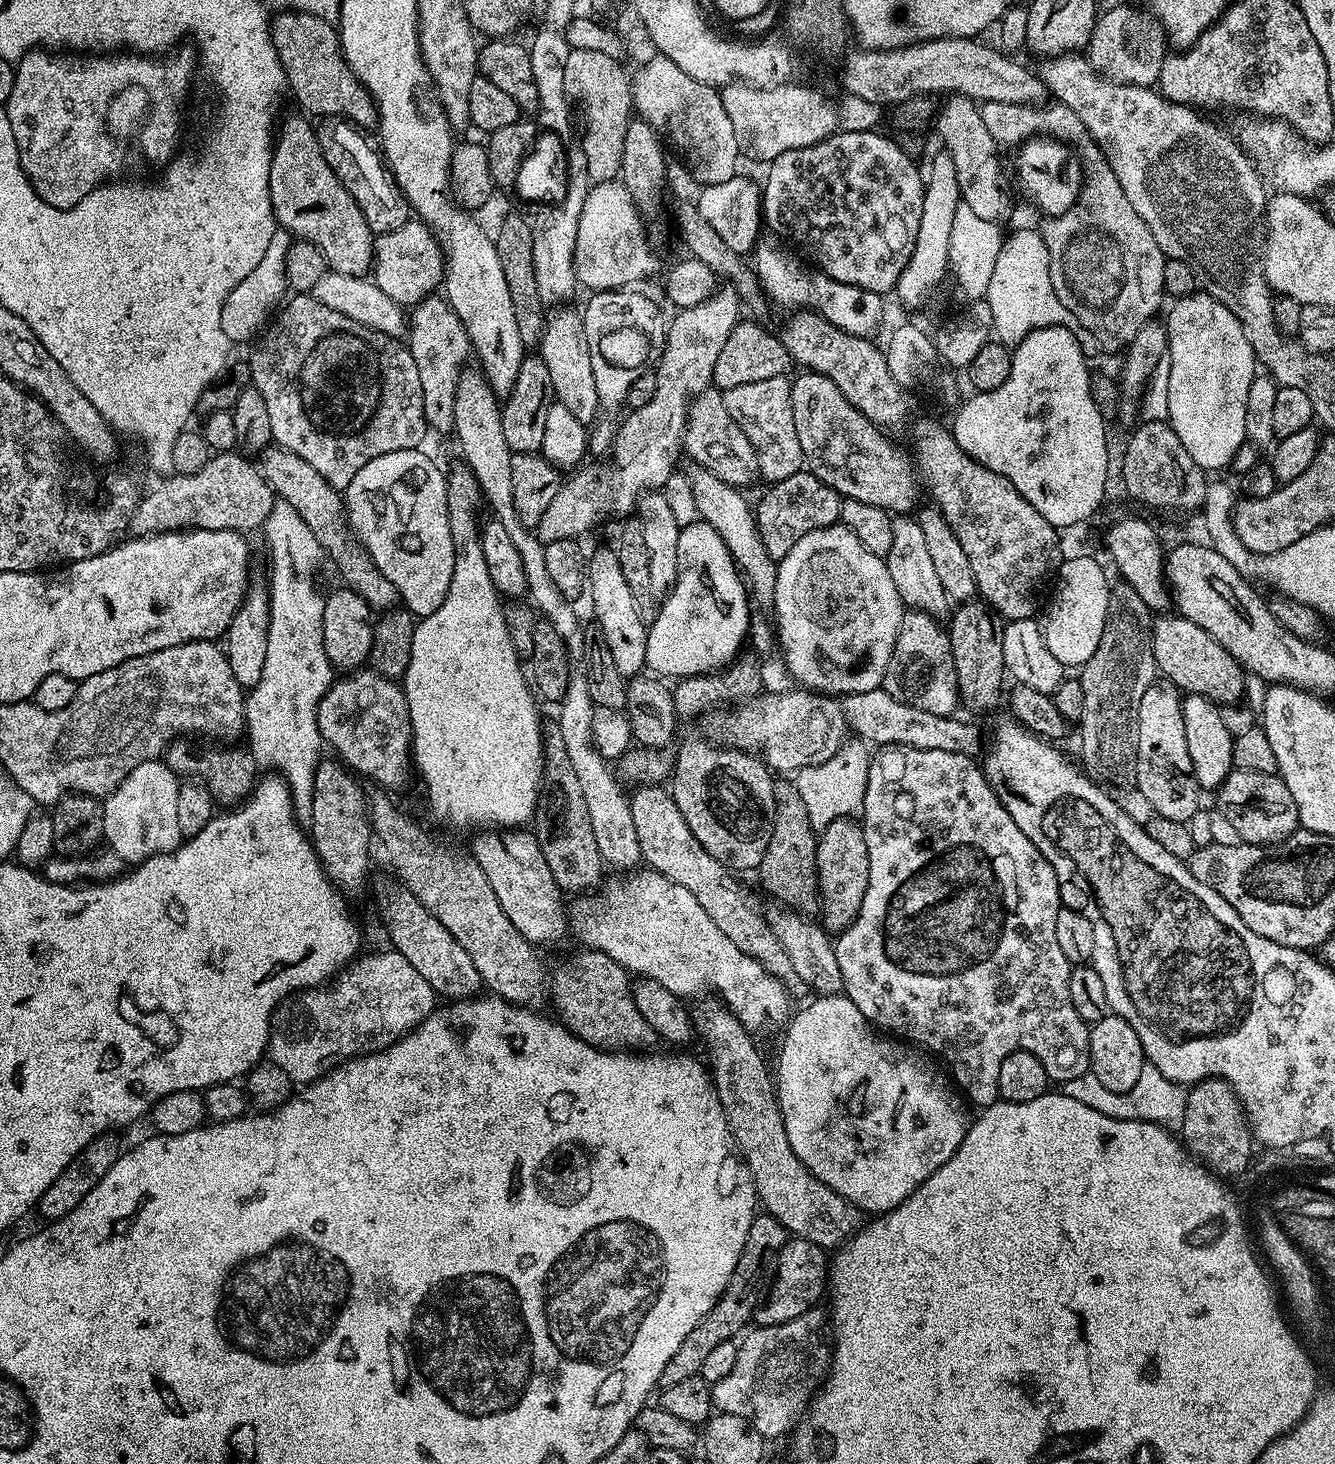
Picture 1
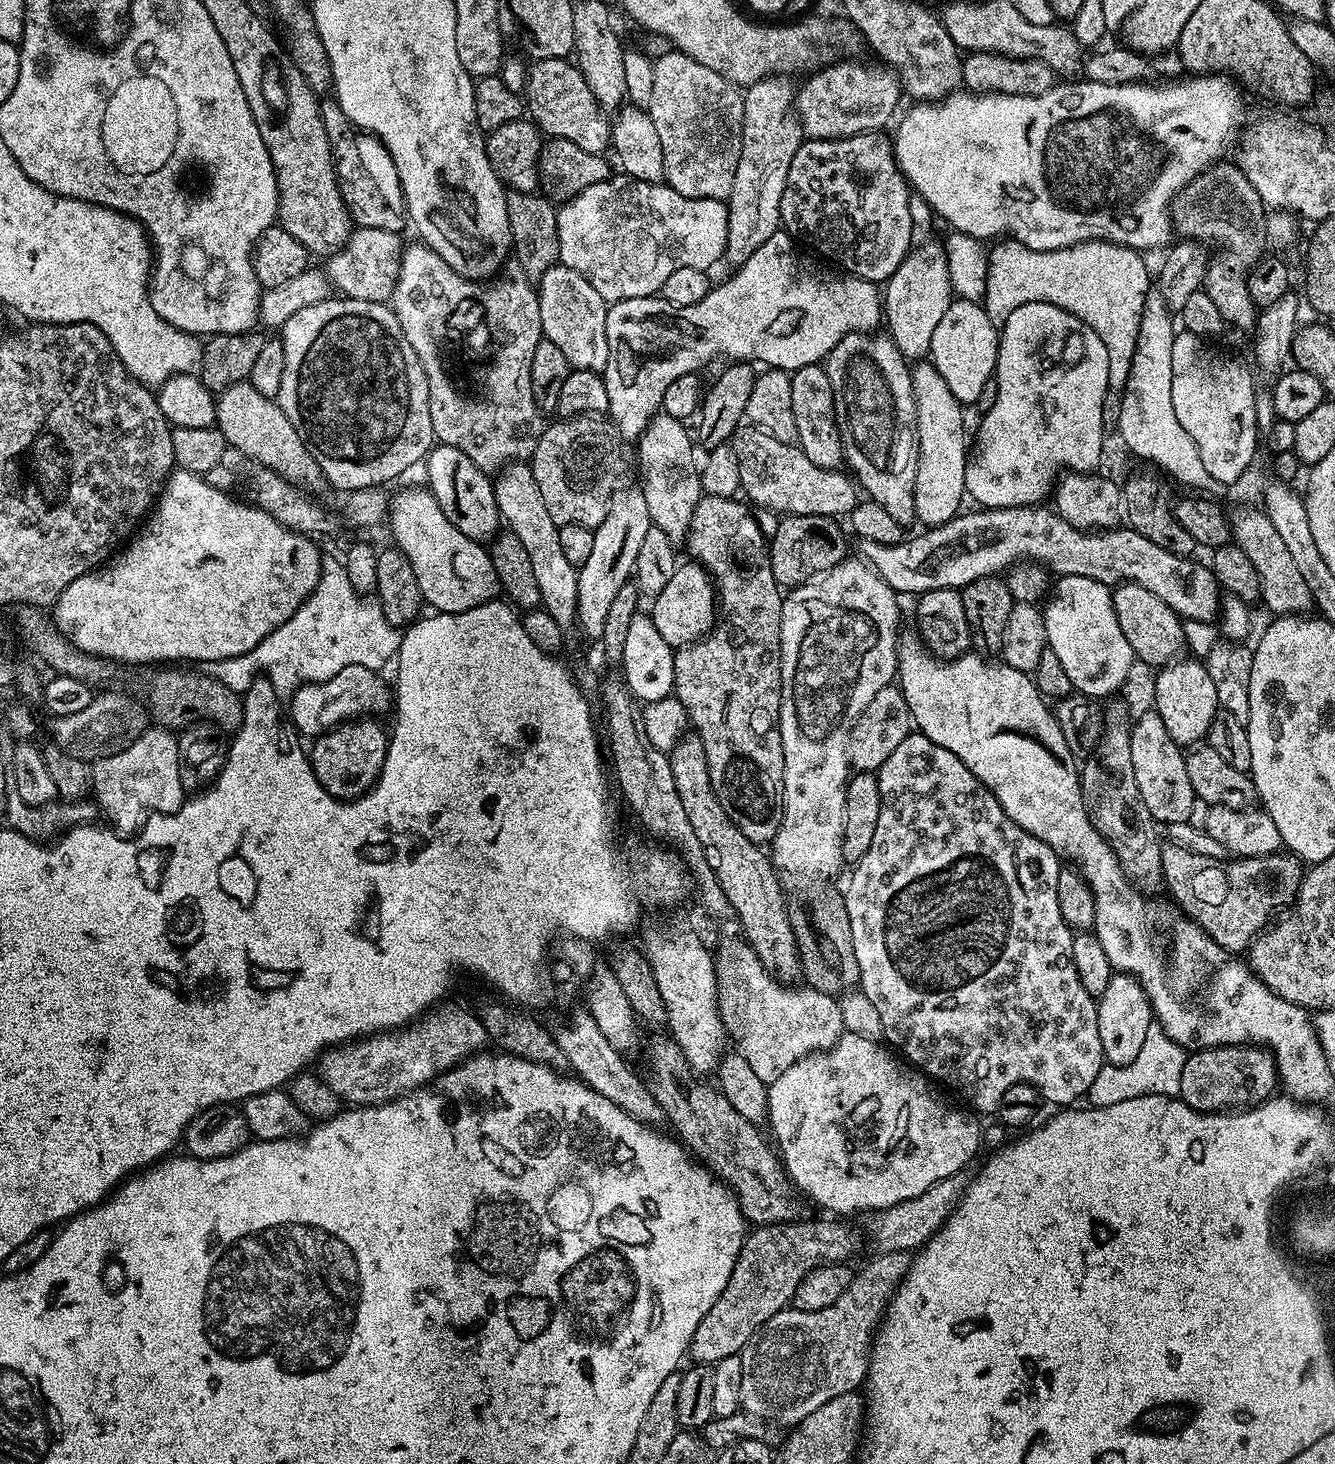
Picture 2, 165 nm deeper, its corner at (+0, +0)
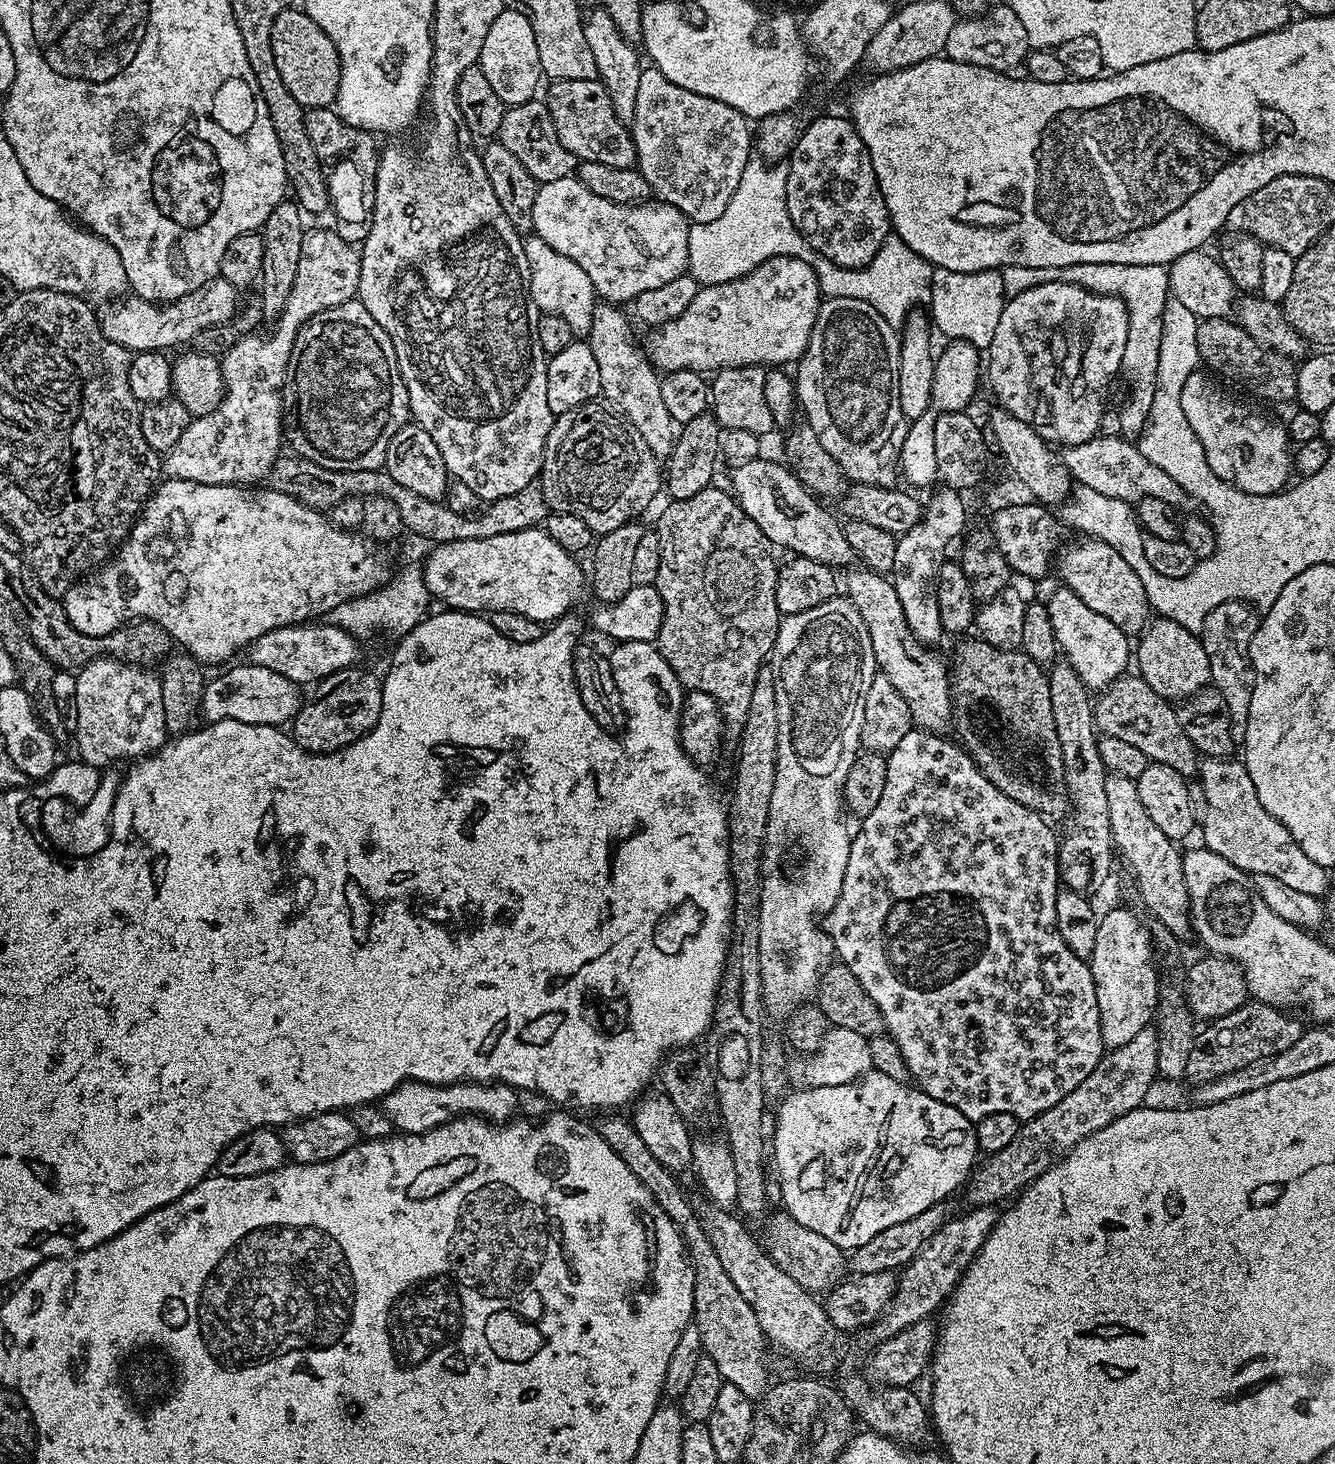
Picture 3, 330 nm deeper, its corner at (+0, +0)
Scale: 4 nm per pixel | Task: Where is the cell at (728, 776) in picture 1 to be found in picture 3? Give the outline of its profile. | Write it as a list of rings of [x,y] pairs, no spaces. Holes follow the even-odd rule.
[[[709,486],[706,490],[702,490],[698,494],[694,494],[694,498],[686,498],[685,500],[672,500],[664,508],[664,513],[660,516],[660,525],[658,531],[660,534],[660,549],[662,550],[662,558],[658,566],[658,578],[654,587],[658,590],[658,594],[662,598],[662,606],[664,607],[664,617],[662,618],[662,626],[658,630],[654,641],[656,649],[662,654],[662,658],[666,658],[666,662],[670,666],[670,670],[674,670],[674,674],[685,689],[691,691],[701,691],[710,695],[720,707],[723,716],[723,723],[730,726],[743,726],[746,722],[746,714],[750,714],[750,698],[754,695],[754,682],[756,677],[760,675],[765,667],[764,659],[773,655],[776,647],[776,635],[780,629],[781,615],[778,610],[778,602],[776,601],[776,578],[778,575],[778,563],[772,557],[774,546],[766,538],[766,534],[762,534],[762,530],[758,530],[754,518],[750,518],[742,510],[742,506],[738,503],[731,491],[724,492],[717,486]]]

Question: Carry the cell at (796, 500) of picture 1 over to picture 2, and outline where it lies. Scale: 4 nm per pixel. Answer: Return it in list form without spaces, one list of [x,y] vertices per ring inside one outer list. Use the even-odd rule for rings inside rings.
[[[785,515],[781,520],[784,521],[777,526],[776,533],[770,536],[770,543],[766,548],[772,577],[781,589],[797,588],[799,584],[830,570],[845,559],[844,536],[833,517]]]

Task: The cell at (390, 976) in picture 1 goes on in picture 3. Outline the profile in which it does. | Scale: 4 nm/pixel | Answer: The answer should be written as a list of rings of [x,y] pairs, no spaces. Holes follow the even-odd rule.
[[[405,1082],[385,1096],[382,1107],[390,1118],[393,1129],[405,1136],[417,1136],[447,1124],[458,1116],[475,1114],[481,1118],[504,1118],[516,1100],[517,1089],[511,1084],[496,1082],[489,1086],[484,1082],[461,1082],[459,1084],[418,1084]]]

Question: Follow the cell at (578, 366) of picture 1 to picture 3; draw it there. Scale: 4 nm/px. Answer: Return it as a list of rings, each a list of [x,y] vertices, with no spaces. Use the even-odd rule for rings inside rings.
[[[529,235],[524,240],[524,249],[530,270],[530,294],[541,313],[563,318],[573,334],[580,338],[587,337],[589,330],[592,329],[598,297],[590,278],[586,278],[586,270],[582,270],[578,262],[570,262],[566,254],[558,254],[554,246],[542,242],[538,235]]]

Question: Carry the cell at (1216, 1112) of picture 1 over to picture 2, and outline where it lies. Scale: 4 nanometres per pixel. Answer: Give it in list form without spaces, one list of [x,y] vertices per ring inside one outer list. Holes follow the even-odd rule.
[[[1221,1046],[1193,1051],[1184,1061],[1179,1099],[1195,1112],[1224,1114],[1229,1110],[1249,1110],[1263,1105],[1277,1091],[1278,1073],[1271,1052],[1260,1046]]]

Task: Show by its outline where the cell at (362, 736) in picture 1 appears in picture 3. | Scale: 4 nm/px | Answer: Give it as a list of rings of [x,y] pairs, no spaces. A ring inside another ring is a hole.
[[[247,662],[241,664],[205,683],[200,702],[201,717],[207,723],[240,721],[272,727],[291,723],[302,703],[301,687],[274,670]]]

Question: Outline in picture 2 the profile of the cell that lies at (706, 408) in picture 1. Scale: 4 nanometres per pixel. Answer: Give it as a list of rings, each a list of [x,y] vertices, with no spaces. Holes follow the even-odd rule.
[[[751,426],[745,427],[745,432],[740,432],[736,437],[731,437],[730,443],[732,448],[736,451],[738,460],[738,470],[740,471],[740,488],[742,492],[749,496],[754,503],[760,508],[769,508],[772,512],[780,512],[779,514],[787,514],[790,516],[830,516],[833,518],[844,518],[847,517],[848,513],[851,512],[853,506],[858,503],[858,488],[855,483],[847,475],[843,476],[843,471],[840,470],[829,470],[827,468],[819,468],[814,466],[808,458],[806,458],[804,452],[800,451],[799,447],[793,446],[792,444],[782,444],[778,442],[774,437],[768,436],[765,432],[759,431]]]

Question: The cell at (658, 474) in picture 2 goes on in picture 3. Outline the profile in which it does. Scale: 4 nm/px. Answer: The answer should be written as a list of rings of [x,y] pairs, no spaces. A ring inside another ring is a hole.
[[[607,302],[597,303],[594,310],[592,329],[587,334],[586,342],[590,350],[594,350],[594,358],[598,361],[600,390],[603,399],[609,400],[607,403],[628,421],[629,428],[637,432],[646,446],[650,446],[653,454],[657,458],[668,458],[672,455],[678,428],[662,399],[661,373],[653,368],[645,349],[636,345],[632,337],[633,321],[624,317],[624,311],[623,307]]]

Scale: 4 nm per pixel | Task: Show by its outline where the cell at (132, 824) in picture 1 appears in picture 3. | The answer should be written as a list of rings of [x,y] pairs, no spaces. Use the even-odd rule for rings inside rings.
[[[102,656],[84,665],[75,673],[75,677],[78,726],[74,730],[74,736],[76,748],[80,751],[79,759],[83,763],[93,764],[96,768],[104,770],[107,769],[107,764],[112,764],[115,760],[132,762],[143,758],[161,748],[169,739],[166,714],[163,712],[162,686],[155,671],[138,664],[130,664],[127,660]]]

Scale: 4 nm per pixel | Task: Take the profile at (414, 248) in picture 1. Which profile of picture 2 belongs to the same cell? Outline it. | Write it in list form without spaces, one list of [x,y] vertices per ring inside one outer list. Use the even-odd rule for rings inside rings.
[[[357,227],[348,241],[333,255],[327,257],[326,275],[340,292],[345,292],[352,300],[365,300],[368,304],[380,304],[391,301],[392,291],[400,269],[402,251],[401,233],[390,230],[374,230]]]

